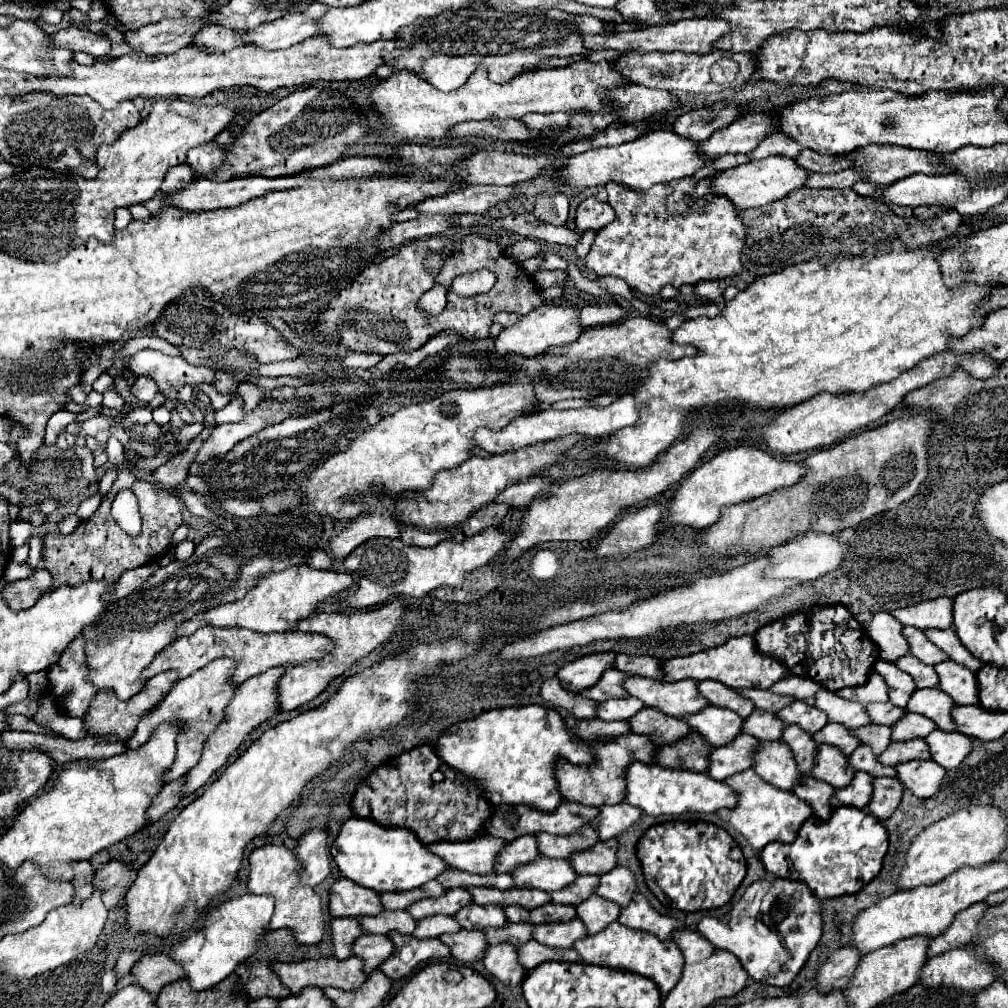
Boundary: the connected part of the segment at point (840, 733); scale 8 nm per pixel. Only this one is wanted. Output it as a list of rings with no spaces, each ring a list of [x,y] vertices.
[[[826,723],[818,733],[812,735],[812,739],[818,745],[828,743],[832,747],[838,747],[844,755],[850,755],[860,745],[860,741],[856,737],[852,737],[850,731],[840,723]]]

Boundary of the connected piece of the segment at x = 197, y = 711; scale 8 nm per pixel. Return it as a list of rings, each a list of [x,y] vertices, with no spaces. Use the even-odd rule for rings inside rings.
[[[224,657],[224,659],[212,661],[208,667],[202,667],[200,671],[196,671],[196,673],[188,675],[186,679],[178,681],[172,687],[172,691],[146,717],[142,717],[134,735],[126,741],[126,749],[138,749],[138,745],[142,745],[152,735],[156,725],[160,725],[164,721],[176,721],[176,725],[180,727],[178,737],[176,737],[178,751],[176,751],[174,763],[164,771],[162,783],[170,783],[174,779],[180,779],[182,775],[186,775],[198,763],[202,747],[204,747],[204,739],[208,739],[208,735],[222,721],[224,707],[228,705],[228,701],[232,699],[232,693],[236,691],[236,687],[230,683],[234,667],[236,667],[234,661]]]

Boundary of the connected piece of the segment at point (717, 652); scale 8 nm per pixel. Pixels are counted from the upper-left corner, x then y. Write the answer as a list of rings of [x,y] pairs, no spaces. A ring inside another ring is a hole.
[[[744,635],[744,637],[732,637],[720,647],[712,647],[688,657],[674,657],[664,663],[660,663],[662,669],[662,681],[680,681],[680,679],[694,679],[694,681],[720,681],[726,687],[732,689],[744,689],[744,687],[756,687],[756,689],[768,689],[772,683],[776,683],[780,677],[786,675],[784,665],[772,657],[764,657],[762,653],[756,651],[754,639]],[[676,677],[676,679],[674,679]]]

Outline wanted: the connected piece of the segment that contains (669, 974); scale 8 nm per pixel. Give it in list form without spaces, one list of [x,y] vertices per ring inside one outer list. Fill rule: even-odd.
[[[618,921],[610,923],[604,931],[596,933],[596,935],[588,935],[584,939],[578,939],[572,947],[580,953],[584,963],[626,969],[626,971],[640,973],[640,975],[652,979],[658,985],[662,995],[666,995],[678,983],[678,979],[682,975],[682,965],[684,965],[682,961],[684,959],[682,959],[682,953],[674,941],[660,941],[652,933],[628,929],[628,927],[620,925]]]

